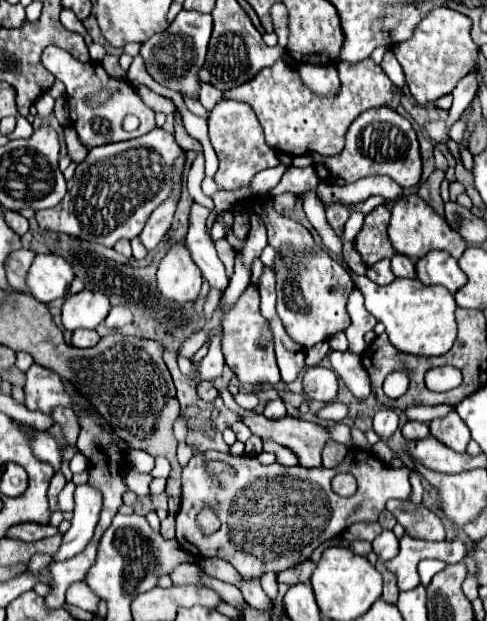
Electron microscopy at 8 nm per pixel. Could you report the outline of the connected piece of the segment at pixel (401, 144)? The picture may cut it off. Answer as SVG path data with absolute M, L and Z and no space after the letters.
M374 107L368 109L350 125L350 133L346 133L346 145L342 153L326 157L320 153L312 153L314 169L318 177L326 183L346 185L354 183L368 175L388 175L400 187L414 187L422 175L422 161L420 161L420 145L416 133L408 119L398 115L390 107Z

